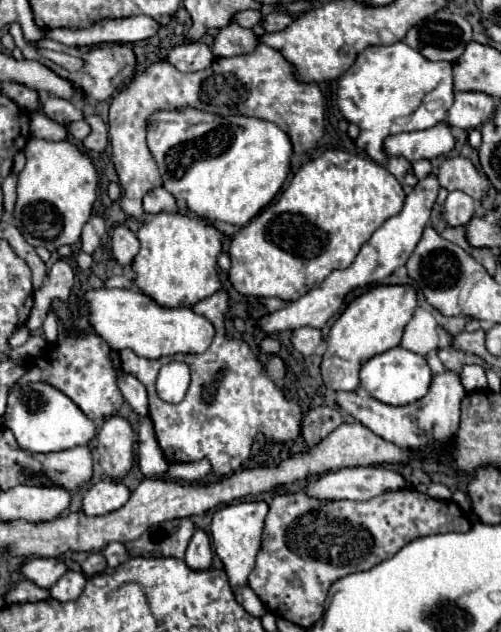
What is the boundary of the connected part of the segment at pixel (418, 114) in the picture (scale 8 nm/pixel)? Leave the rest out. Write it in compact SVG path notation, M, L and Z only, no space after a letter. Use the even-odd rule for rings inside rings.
M405 42L389 46L365 48L353 66L339 78L337 106L341 114L359 126L361 134L355 144L365 150L375 162L385 164L389 160L383 142L391 134L425 130L443 122L453 104L453 70L449 62L431 62L419 50L413 50ZM437 84L433 90L423 86Z

